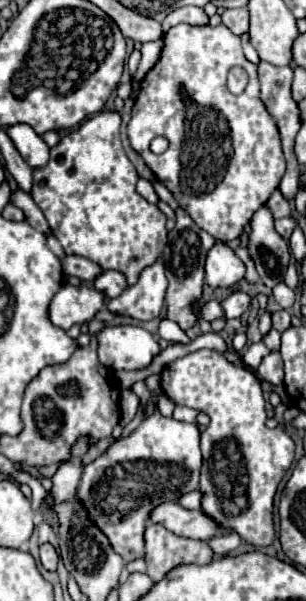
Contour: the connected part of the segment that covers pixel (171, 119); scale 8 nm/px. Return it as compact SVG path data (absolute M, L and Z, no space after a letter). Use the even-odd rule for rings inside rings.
M177 24L165 34L163 42L161 58L143 78L131 120L127 124L131 148L145 160L155 178L173 194L179 206L199 228L221 242L237 240L249 224L253 212L269 200L285 174L285 156L281 150L279 130L259 100L257 66L245 58L241 40L223 24L215 28ZM233 66L241 66L249 76L249 84L239 96L227 90L227 72ZM157 136L163 136L169 142L169 148L163 154L153 154L149 148L151 140Z

